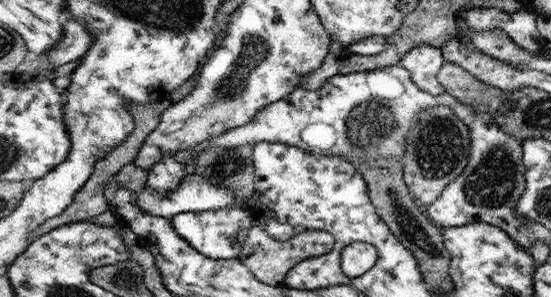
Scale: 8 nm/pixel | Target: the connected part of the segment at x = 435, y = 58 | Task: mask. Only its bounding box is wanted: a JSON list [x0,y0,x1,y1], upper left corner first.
[399,44,446,96]

